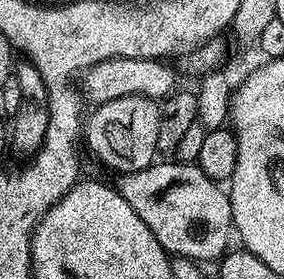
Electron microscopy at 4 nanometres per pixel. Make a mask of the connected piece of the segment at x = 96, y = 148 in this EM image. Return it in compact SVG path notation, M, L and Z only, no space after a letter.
M124 96L115 98L106 104L96 105L92 109L93 117L87 120L87 144L89 148L109 168L114 168L117 174L128 174L141 171L154 163L158 155L156 139L159 133L160 107L158 101L148 100L142 96Z

